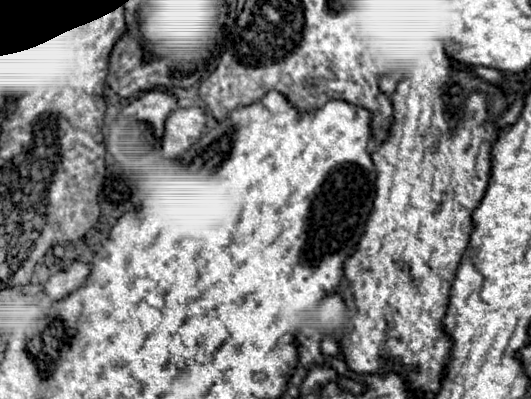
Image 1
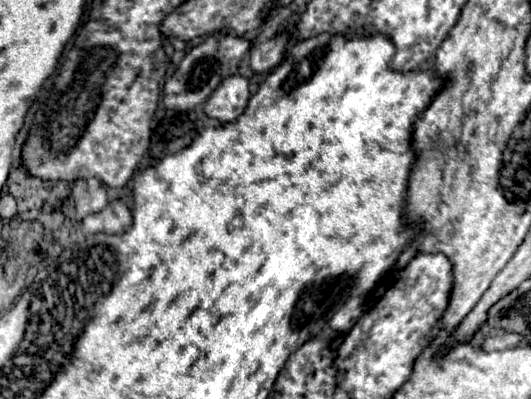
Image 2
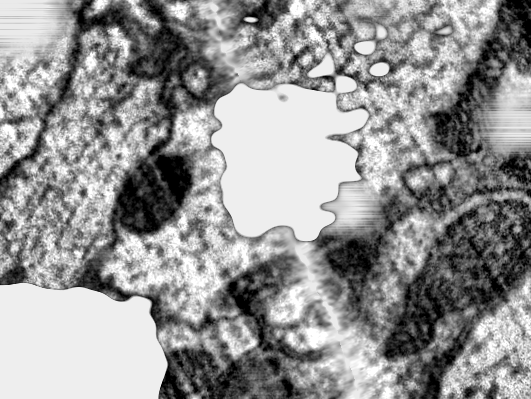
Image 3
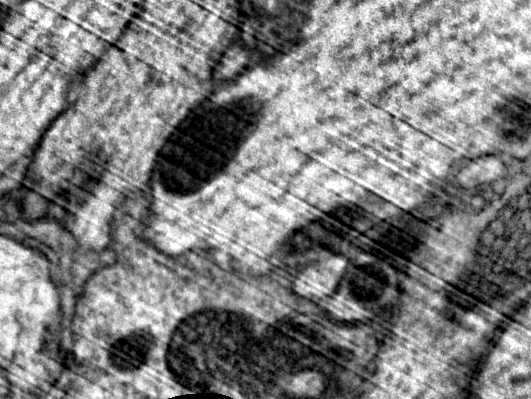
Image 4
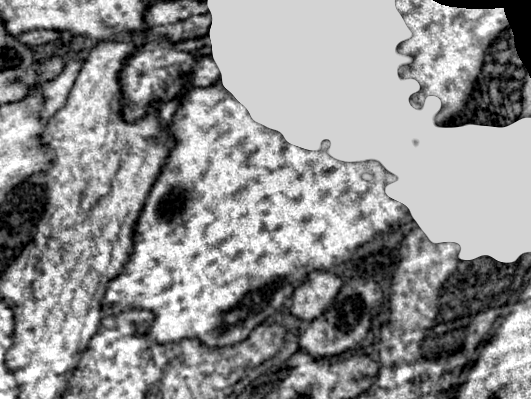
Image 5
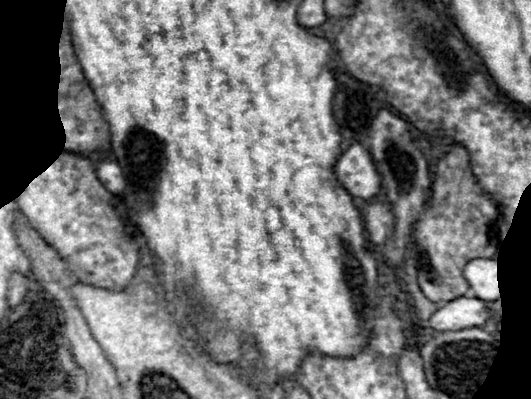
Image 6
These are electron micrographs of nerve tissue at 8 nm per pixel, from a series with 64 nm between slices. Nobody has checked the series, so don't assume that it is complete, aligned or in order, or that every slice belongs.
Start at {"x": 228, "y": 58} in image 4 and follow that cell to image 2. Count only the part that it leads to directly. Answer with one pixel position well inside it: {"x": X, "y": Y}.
{"x": 344, "y": 318}

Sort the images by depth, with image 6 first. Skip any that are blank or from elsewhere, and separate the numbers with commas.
6, 2, 5, 3, 1, 4

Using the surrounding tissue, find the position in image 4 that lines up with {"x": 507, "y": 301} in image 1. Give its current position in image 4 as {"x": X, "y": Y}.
{"x": 65, "y": 12}

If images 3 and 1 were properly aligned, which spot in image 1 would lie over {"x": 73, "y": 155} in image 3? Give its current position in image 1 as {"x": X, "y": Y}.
{"x": 430, "y": 221}

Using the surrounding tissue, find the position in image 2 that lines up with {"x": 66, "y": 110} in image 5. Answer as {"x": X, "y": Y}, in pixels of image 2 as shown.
{"x": 497, "y": 268}

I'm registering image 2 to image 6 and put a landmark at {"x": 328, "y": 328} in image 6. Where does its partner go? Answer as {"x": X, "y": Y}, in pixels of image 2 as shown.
{"x": 372, "y": 58}

